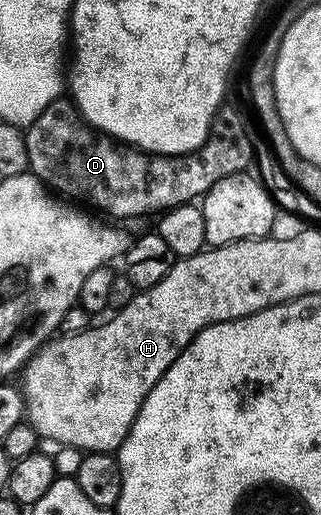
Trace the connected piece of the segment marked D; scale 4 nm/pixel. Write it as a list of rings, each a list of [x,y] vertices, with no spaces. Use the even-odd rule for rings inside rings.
[[[57,99],[49,107],[45,107],[41,115],[37,115],[32,125],[26,126],[27,163],[30,172],[56,194],[64,198],[76,197],[79,201],[88,201],[89,204],[104,209],[111,217],[139,217],[142,213],[153,213],[157,209],[173,211],[202,198],[221,179],[244,172],[248,168],[247,164],[251,161],[251,137],[247,134],[238,111],[227,108],[220,108],[216,113],[211,125],[211,136],[198,151],[178,155],[152,155],[133,147],[124,147],[112,138],[100,135],[80,117],[70,100]]]

